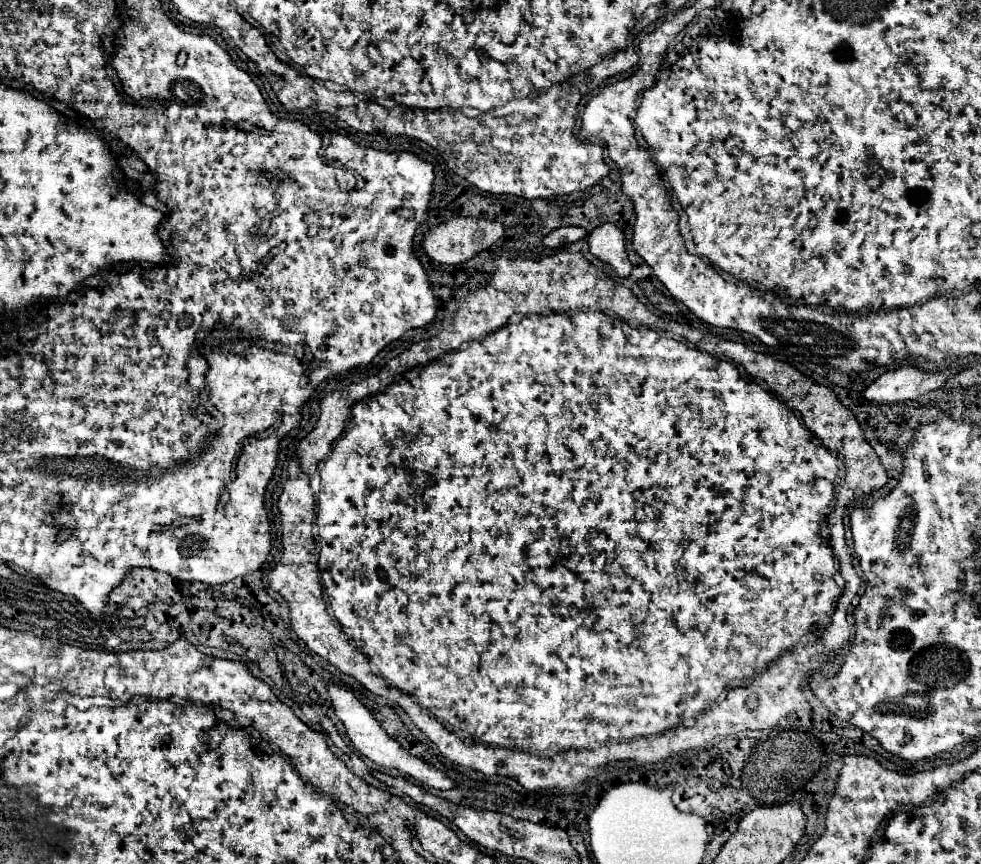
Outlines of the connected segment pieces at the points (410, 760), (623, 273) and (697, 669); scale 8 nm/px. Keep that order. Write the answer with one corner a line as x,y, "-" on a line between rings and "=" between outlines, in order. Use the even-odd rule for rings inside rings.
329,684
329,700
331,700
333,708
335,708
337,718
343,722
345,732
347,732
351,744
353,744
365,758
373,760
373,762
379,764
379,766
397,768
397,770
401,770
405,776
411,776
411,778
419,780
421,784
425,784
425,786
429,786
429,788
449,790
449,788
453,788
453,786
457,786
457,784
455,784
449,776
445,776
441,770
437,770
435,766
423,762
423,760
417,758
417,756
411,756
397,740
393,740
391,736
387,736
387,732
379,726
379,722
371,716
371,712
369,712
349,690
339,688
339,686
335,686
335,684
=
601,224
595,228
589,238
589,250
593,256
603,260
605,264
613,266
617,276
627,278
631,274
631,262
625,252
625,234
619,226
615,224
=
561,250
561,252
555,252
555,254
551,254
551,256
545,256
545,258
541,258
541,260
519,260
519,258
517,258
517,260
511,260
511,258
499,258
499,260
497,260
497,270
495,270
495,274
493,274
493,278
491,278
491,282
489,282
489,284
487,284
487,286
485,286
485,288
481,288
481,290
477,290
477,292
475,292
475,294
471,294
471,296
469,296
469,298
465,298
465,300
463,300
463,302
461,302
461,304
459,304
459,310
457,310
457,312
455,312
455,316
453,316
453,322
451,322
451,326
447,326
447,328
445,328
445,330
443,330
443,332
439,332
439,334
437,334
437,336
435,336
435,338
431,338
431,340
425,340
425,342
421,342
421,344
415,344
415,346
413,346
413,348
411,348
411,350
413,350
413,352
415,352
415,368
413,368
413,370
409,370
409,372
407,372
407,374
405,374
405,376
403,376
403,378
401,378
401,380
399,380
399,382
393,382
393,384
389,384
389,386
387,386
387,388
385,388
385,389
384,389
384,385
383,385
383,384
382,384
382,382
381,382
381,381
380,381
380,379
379,379
379,378
378,378
378,377
377,377
377,376
376,376
376,375
371,375
371,376
370,376
370,377
367,377
367,378
365,378
365,379
363,379
363,380
361,380
361,381
359,381
359,382
356,382
356,383
352,383
352,384
350,384
350,385
347,385
347,386
344,386
344,387
342,387
342,388
339,388
339,389
337,389
337,390
333,390
333,392
331,392
331,394
329,394
329,396
325,396
325,398
323,398
323,400
321,400
321,416
319,416
319,420
317,420
317,426
315,426
315,428
313,428
313,430
311,430
311,432
309,432
309,434
307,434
307,436
305,436
305,438
303,438
303,440
301,440
301,442
299,442
299,446
297,446
297,458
299,458
299,460
297,460
297,462
291,462
291,464
289,464
289,480
287,480
287,482
285,482
285,486
283,486
283,492
281,492
281,498
279,498
279,512
281,512
281,522
283,522
283,548
285,548
285,554
283,554
283,556
281,556
281,560
279,560
279,564
277,564
277,566
275,566
275,568
273,568
273,570
271,570
271,574
269,574
269,582
271,582
271,586
273,586
273,588
275,588
275,590
277,590
277,592
279,592
279,594
281,594
281,596
283,596
283,598
285,598
285,600
287,600
287,604
289,604
289,614
291,614
291,626
293,626
293,630
295,630
295,634
297,634
297,636
299,636
299,638
301,638
301,640
303,640
303,642
305,642
305,644
307,644
307,648
309,648
309,650
311,650
311,652
315,652
315,654
319,654
319,656
321,656
321,658
323,658
323,660
327,660
327,662
331,662
331,664
333,664
333,666
335,666
335,668
337,668
337,670
339,670
339,672
343,672
343,674
347,674
347,676
353,676
353,678
355,678
355,680
357,680
357,682
361,682
361,684
363,684
363,686
365,686
365,688
367,688
367,690
369,690
369,692
373,692
373,694
377,694
377,696
381,696
381,698
387,698
387,700
393,700
393,702
395,702
395,704
399,704
399,706
401,706
401,708
403,708
403,710
405,710
405,712
407,712
407,716
409,716
409,718
411,718
411,720
413,720
413,724
415,724
415,726
417,726
417,728
419,728
419,730
421,730
421,732
423,732
423,734
427,734
427,738
429,738
429,740
431,740
431,742
435,742
435,744
437,744
437,748
439,748
439,750
441,750
441,754
443,754
443,756
447,756
447,758
449,758
449,760
453,760
453,762
457,762
457,764
461,764
461,766
469,766
469,768
473,768
473,770
477,770
477,772
483,772
483,774
489,774
489,776
491,776
491,774
501,774
501,776
509,776
509,778
513,778
513,780
517,780
517,782
519,782
519,784
521,784
521,786
523,786
523,788
527,788
527,790
528,790
528,791
539,791
539,790
550,790
550,789
554,789
554,788
555,788
555,789
559,789
559,788
565,788
565,786
577,786
577,785
578,785
578,784
582,784
582,783
583,783
583,782
585,782
585,781
587,781
587,780
589,780
589,779
592,779
592,778
595,778
595,777
596,777
596,776
598,776
598,775
599,775
599,767
600,767
600,766
614,766
614,765
615,765
615,766
620,766
620,768
627,768
627,767
630,767
630,765
632,765
632,764
633,764
633,765
635,765
635,766
641,766
641,764
648,764
648,762
661,762
661,761
663,761
663,760
667,760
667,758
671,758
671,756
675,756
675,754
681,754
681,752
685,752
685,750
693,750
693,746
705,746
705,744
715,744
715,738
719,738
719,736
733,736
733,734
744,734
744,733
745,733
745,732
746,732
746,731
749,731
749,730
752,730
752,731
755,731
755,730
769,730
769,728
773,728
773,726
775,726
775,724
777,724
777,722
779,722
779,720
781,720
781,718
785,718
785,716
787,716
787,714
793,714
793,712
797,712
797,710
803,710
803,708
805,708
805,706
809,706
809,696
811,696
811,692
809,692
809,686
807,686
807,674
797,674
797,670
799,670
799,668
805,668
805,666
809,666
809,670
817,670
817,668
821,668
821,664
823,664
823,656
825,656
825,658
827,658
827,654
830,654
830,653
836,653
836,654
831,654
831,655
830,655
830,656
829,656
829,660
828,660
828,661
827,661
827,662
826,662
826,663
825,663
825,664
824,664
824,666
823,666
823,667
824,667
824,670
823,670
823,671
822,671
822,672
823,672
823,674
825,674
825,676
833,676
833,674
835,674
835,672
837,672
837,668
839,668
839,664
841,664
841,662
843,662
843,658
845,658
845,656
846,656
846,655
847,655
847,654
849,654
849,652
855,652
855,654
857,654
857,656
859,656
859,632
857,632
857,633
856,633
856,634
855,634
855,627
854,627
854,625
859,625
859,600
860,600
860,597
861,597
861,596
863,596
863,593
864,593
864,591
865,591
865,587
866,587
866,586
867,586
867,583
866,583
866,582
862,582
862,581
865,581
865,580
864,580
864,579
863,579
863,577
862,577
862,576
861,576
861,575
859,575
859,574
857,574
857,576
845,576
845,574
837,574
837,580
839,580
839,586
841,586
841,590
839,590
839,586
837,586
837,584
835,584
835,580
833,580
833,576
835,576
835,572
837,572
837,568
835,568
835,556
833,556
833,550
835,550
835,554
837,554
837,556
839,556
839,560
853,560
853,558
852,558
852,554
855,554
855,551
854,551
854,542
853,542
853,535
852,535
852,531
851,531
851,524
850,524
850,512
851,512
851,509
852,509
852,508
853,508
853,507
855,507
855,506
867,506
867,505
868,505
868,504
869,504
869,503
871,503
871,502
873,502
873,501
875,501
875,500
878,500
878,499
879,499
879,498
885,498
885,496
887,496
887,494
889,494
889,492
887,492
887,493
886,493
886,492
884,492
884,491
882,491
882,488
883,488
883,487
884,487
884,486
885,486
885,485
886,485
886,484
887,484
887,483
888,483
888,476
887,476
887,474
885,474
885,468
883,468
883,466
881,466
881,462
879,462
879,456
877,456
877,454
875,454
875,450
873,450
873,448
871,448
871,444
869,444
869,442
867,442
867,440
865,440
865,436
863,436
863,432
861,432
861,428
859,428
859,422
857,422
857,420
855,420
855,416
853,416
853,414
851,414
851,410
849,410
849,408
845,408
845,406
843,406
843,404
841,404
841,402
839,402
839,398
837,398
837,394
835,394
835,392
833,392
833,390
829,390
829,388
827,388
827,386
821,386
821,384
817,384
817,382
813,382
813,380
809,380
809,378
807,378
807,376
805,376
805,374
801,374
801,372
799,372
799,370
797,370
797,368
793,368
793,366
791,366
791,364
787,364
787,362
781,362
781,360
775,360
775,358
771,358
771,356
763,356
763,354
759,354
759,352
753,352
753,350
749,350
749,348
747,348
747,346
743,346
743,344
737,344
737,342
721,342
721,340
715,340
715,342
713,342
713,346
707,346
707,348
705,348
705,352
709,352
709,354
705,354
705,352
701,352
701,350
697,350
697,348
689,348
689,346
685,346
685,342
679,342
679,340
673,340
673,338
667,338
667,336
661,336
661,332
657,332
657,330
665,330
665,332
669,332
669,334
671,334
671,336
683,336
683,338
681,338
681,340
689,340
689,342
693,342
693,344
697,344
697,346
699,346
699,344
701,344
701,342
703,342
703,334
701,334
701,332
699,332
699,330
697,330
697,328
691,328
691,326
681,326
681,324
677,324
677,322
669,322
669,320
663,320
663,318
659,318
659,316
655,316
655,314
653,314
653,312
651,312
651,310
649,310
649,308
647,308
647,306
645,306
645,304
643,304
643,302
639,302
639,300
637,300
637,298
635,298
635,296
633,296
633,292
631,292
631,290
629,290
629,288
625,288
625,286
621,286
621,284
619,284
619,282
615,282
615,280
613,280
613,278
611,278
611,276
609,276
609,274
605,274
605,272
603,272
603,270
601,270
601,268
597,268
597,266
595,266
595,264
591,264
591,262
589,262
589,260
587,260
587,258
585,258
585,256
583,256
583,254
579,254
579,252
565,252
565,250
-
569,310
589,310
589,312
577,312
577,314
573,314
573,316
571,316
571,314
565,314
565,312
569,312
-
513,314
523,314
523,315
530,315
530,314
533,314
533,316
525,316
525,318
523,318
523,320
521,320
521,322
519,322
519,324
507,324
507,322
509,322
509,318
511,318
511,316
513,316
-
721,358
727,358
727,360
733,360
733,362
737,362
737,364
739,364
739,366
743,366
743,368
745,368
745,370
747,370
747,372
749,372
749,374
751,374
751,376
753,376
753,378
757,378
757,380
759,380
759,382
763,382
763,384
767,384
767,388
769,388
769,390
771,390
771,392
775,392
775,394
777,394
777,396
779,396
779,398
781,398
781,400
783,400
783,402
785,402
785,404
787,404
787,406
789,406
789,408
793,408
793,410
799,410
799,412
801,412
801,416
803,416
803,422
805,422
805,426
807,426
807,428
809,428
809,430
807,430
807,428
805,428
805,426
803,426
803,424
801,424
801,422
799,422
799,418
797,418
797,416
795,416
795,414
793,414
793,412
791,412
791,410
787,410
787,406
785,406
785,404
783,404
783,402
781,402
781,400
777,400
777,398
775,398
775,396
771,396
771,392
767,392
767,390
763,390
763,388
761,388
761,386
759,386
759,384
757,384
757,382
755,382
755,380
753,380
753,378
751,378
751,376
747,376
747,374
741,374
741,372
739,372
739,368
737,368
737,366
733,366
733,364
731,364
731,362
727,362
727,360
721,360
-
354,394
355,394
355,395
356,395
356,396
357,396
357,395
359,395
359,399
358,399
358,400
357,400
357,402
356,402
356,403
354,403
354,404
353,404
353,397
354,397
-
313,472
315,472
315,473
318,473
318,472
319,472
319,475
320,475
320,478
321,478
321,486
320,486
320,488
321,488
321,491
320,491
320,493
319,493
319,494
318,494
318,496
317,496
317,497
316,497
316,496
315,496
315,494
313,494
313,490
311,490
311,484
309,484
309,480
311,480
311,474
313,474
-
833,488
835,488
835,500
834,500
834,506
833,506
833,509
832,509
832,511
831,511
831,514
830,514
830,515
829,515
829,516
828,516
828,525
829,525
829,528
830,528
830,530
831,530
831,542
829,542
829,528
827,528
827,512
829,512
829,506
831,506
831,502
833,502
-
697,554
705,554
705,558
701,558
701,566
697,566
-
751,682
753,682
753,690
745,690
745,686
749,686
749,684
751,684
-
621,738
637,738
637,740
633,740
633,742
631,742
631,748
627,748
627,746
621,746
621,744
619,744
619,746
615,746
615,748
613,748
613,750
611,750
611,748
607,748
607,746
605,746
605,748
597,748
597,750
585,750
585,748
591,748
591,746
595,746
595,744
605,744
605,742
607,742
607,740
621,740

